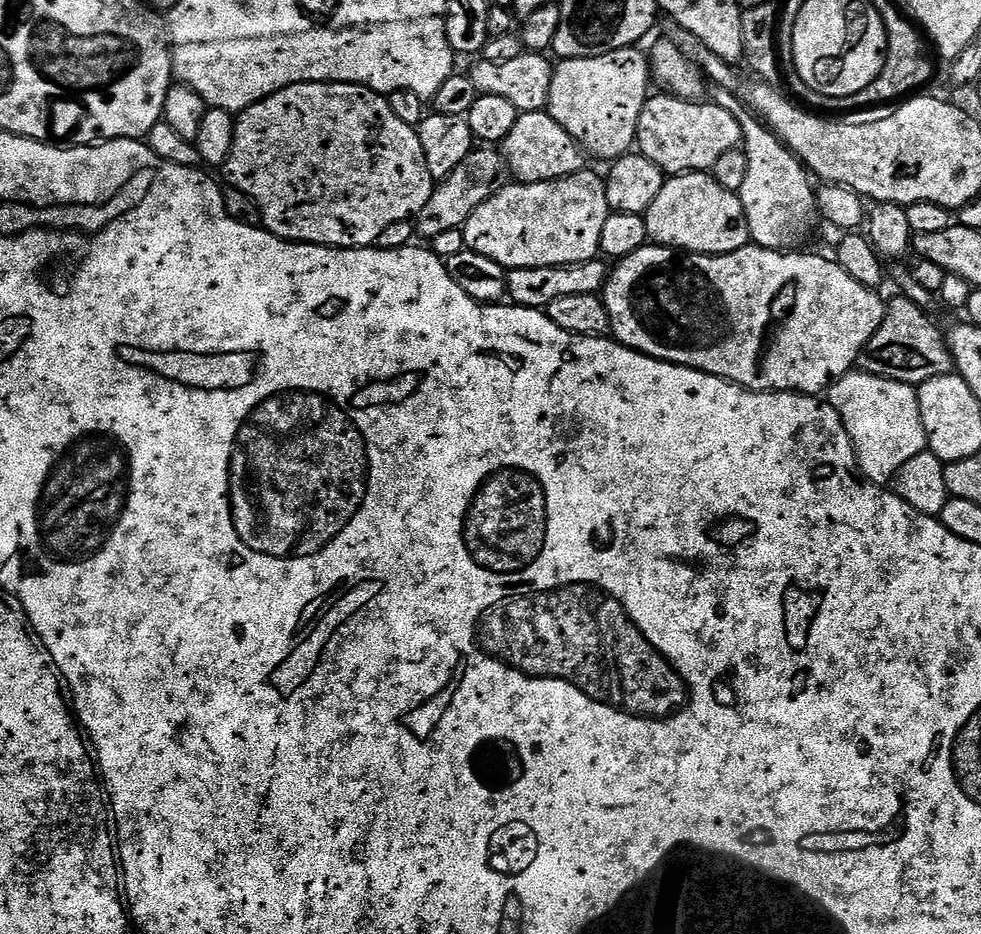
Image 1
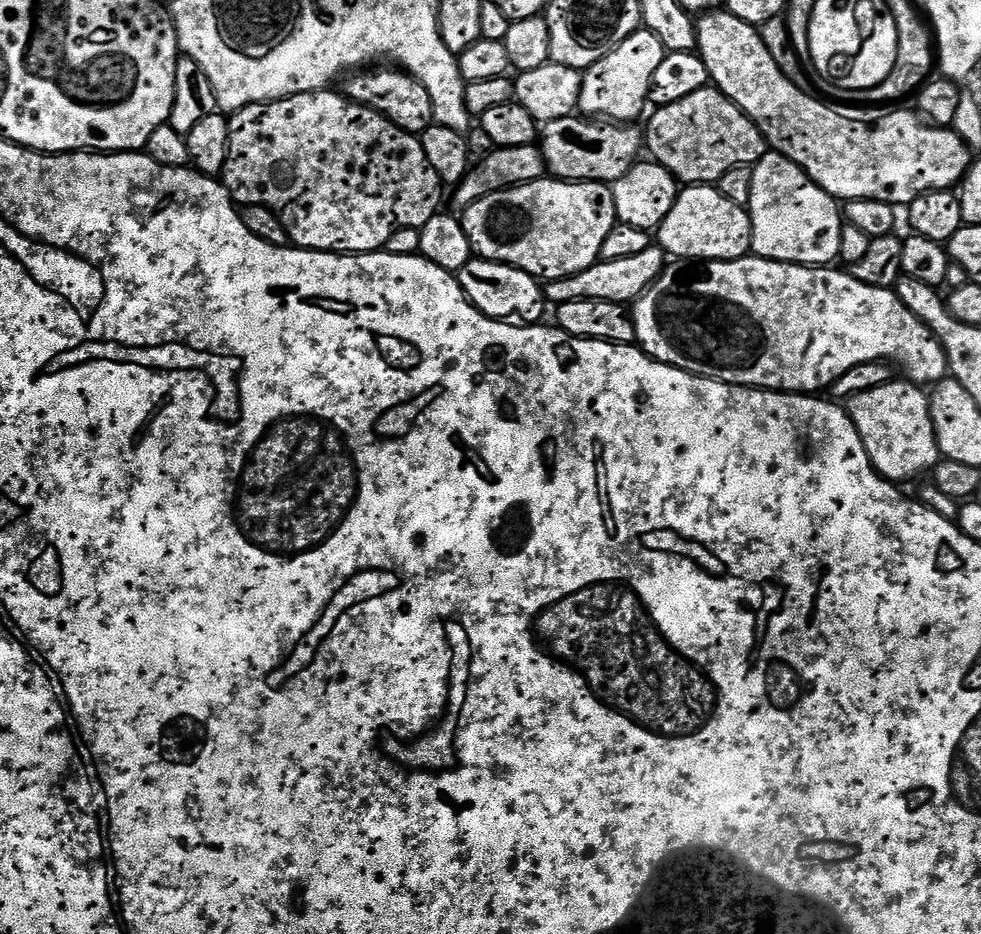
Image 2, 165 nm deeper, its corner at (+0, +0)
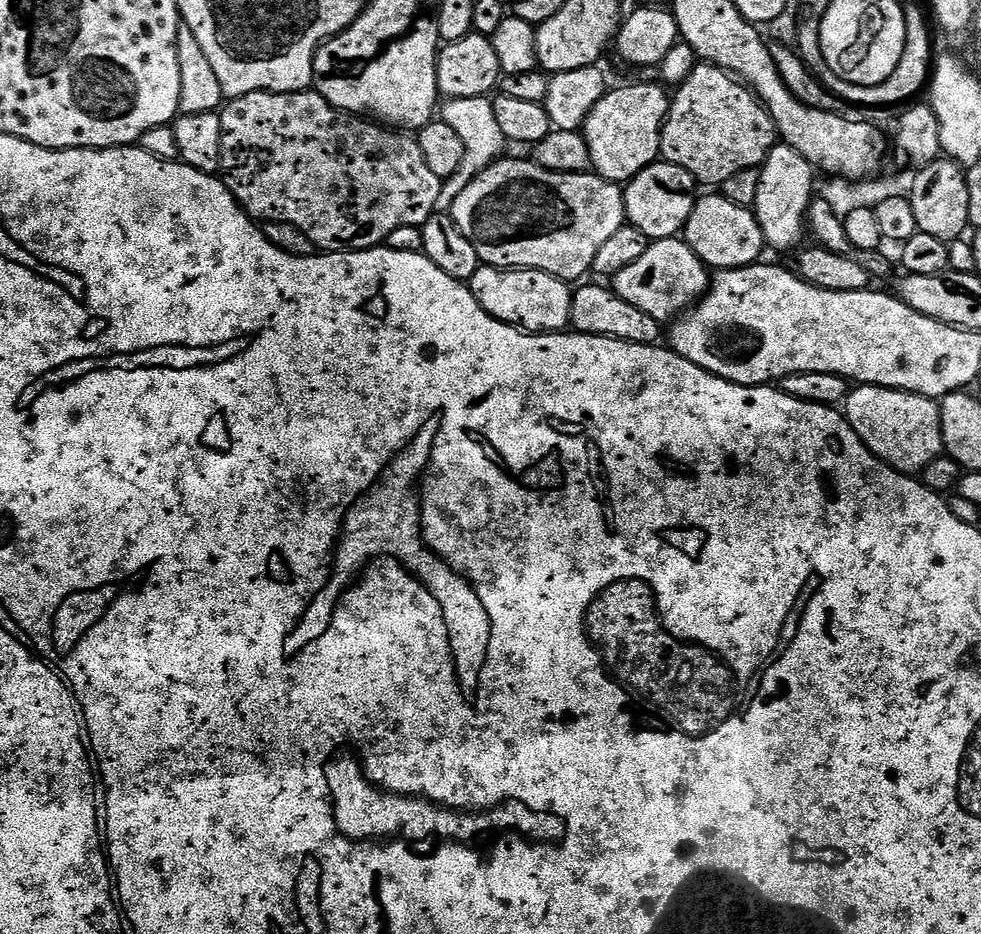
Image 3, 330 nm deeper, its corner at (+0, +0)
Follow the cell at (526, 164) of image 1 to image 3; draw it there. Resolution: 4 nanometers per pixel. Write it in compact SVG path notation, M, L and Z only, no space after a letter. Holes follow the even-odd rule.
M628 84L625 88L605 91L604 97L590 110L582 129L590 150L591 171L613 184L623 185L634 179L646 166L657 163L660 155L660 135L668 119L669 93L665 85Z

